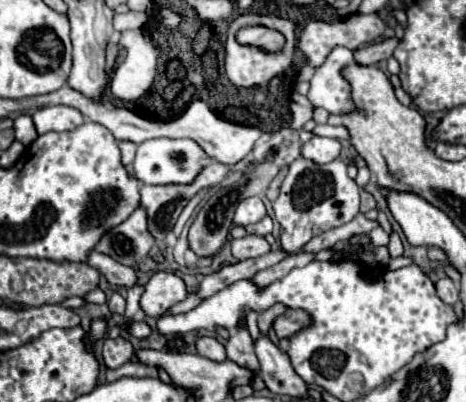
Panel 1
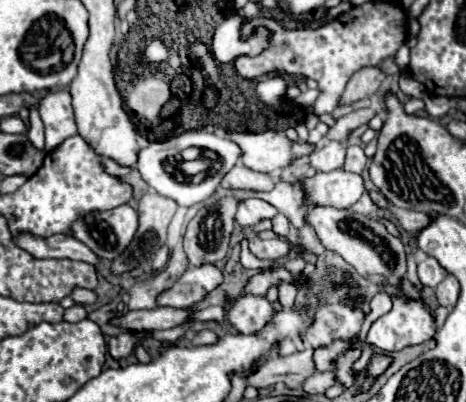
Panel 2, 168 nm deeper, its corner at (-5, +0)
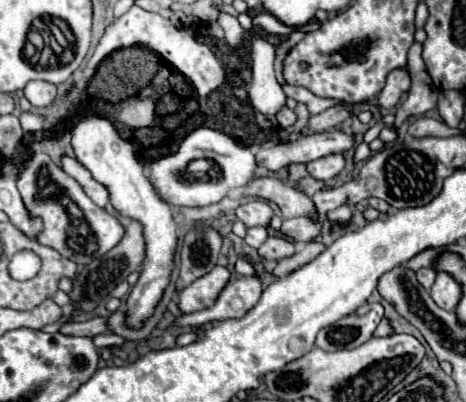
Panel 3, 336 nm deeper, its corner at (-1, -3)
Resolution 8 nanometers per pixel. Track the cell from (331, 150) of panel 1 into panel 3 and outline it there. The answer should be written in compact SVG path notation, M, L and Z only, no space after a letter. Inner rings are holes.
M340 153L326 155L326 157L320 157L320 159L308 163L308 173L320 181L334 179L342 169L344 169L344 157Z

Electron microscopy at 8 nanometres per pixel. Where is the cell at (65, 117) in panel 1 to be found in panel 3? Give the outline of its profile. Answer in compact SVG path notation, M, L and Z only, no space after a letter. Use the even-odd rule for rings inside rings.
M30 81L24 87L24 97L34 107L50 107L58 97L58 89L56 89L56 85L46 83L46 81Z

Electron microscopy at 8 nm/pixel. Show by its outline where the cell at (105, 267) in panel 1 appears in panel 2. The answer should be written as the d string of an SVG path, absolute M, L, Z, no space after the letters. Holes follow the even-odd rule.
M20 232L16 234L16 244L34 258L68 258L88 264L96 264L100 260L92 250L88 250L88 246L78 242L74 236L64 238L64 234L56 234L56 238L36 238L34 234Z

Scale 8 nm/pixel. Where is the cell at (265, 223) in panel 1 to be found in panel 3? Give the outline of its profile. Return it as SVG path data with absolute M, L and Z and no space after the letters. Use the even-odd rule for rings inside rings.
M298 217L298 219L284 219L280 233L286 237L296 239L298 243L308 243L312 241L318 233L320 233L320 223L316 221L308 221L306 217Z

